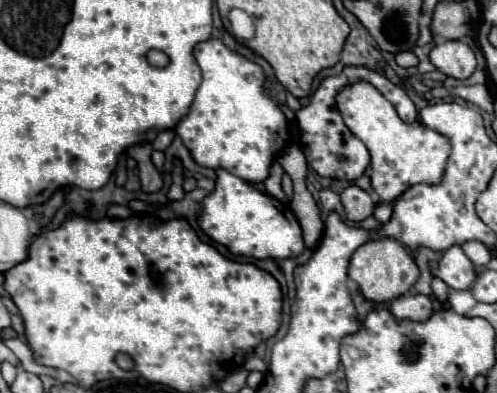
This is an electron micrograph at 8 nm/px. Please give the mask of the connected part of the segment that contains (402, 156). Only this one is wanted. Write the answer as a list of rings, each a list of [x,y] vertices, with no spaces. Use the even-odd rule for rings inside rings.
[[[365,80],[343,86],[335,100],[345,126],[371,152],[371,184],[381,204],[395,202],[413,184],[431,182],[429,178],[441,180],[445,160],[449,158],[449,142],[441,134],[425,128],[419,122],[415,122],[415,126],[405,124],[397,116],[393,104]]]

